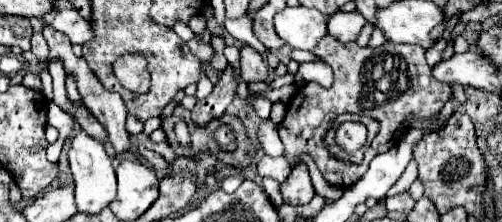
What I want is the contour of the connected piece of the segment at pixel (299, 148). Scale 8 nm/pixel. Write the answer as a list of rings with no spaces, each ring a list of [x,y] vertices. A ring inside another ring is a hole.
[[[326,35],[312,53],[334,69],[334,83],[332,87],[322,87],[318,83],[306,83],[300,87],[288,103],[288,113],[278,125],[278,133],[292,167],[296,165],[296,155],[310,153],[324,179],[342,189],[354,185],[368,171],[368,163],[374,155],[392,149],[414,119],[432,119],[452,95],[448,83],[432,79],[432,69],[424,59],[426,49],[420,45],[386,41],[382,47],[372,49],[356,43],[340,43],[338,39],[332,39],[332,35]],[[342,113],[368,115],[380,123],[378,139],[366,149],[362,163],[344,163],[328,153],[324,137],[332,127],[332,121]]]

